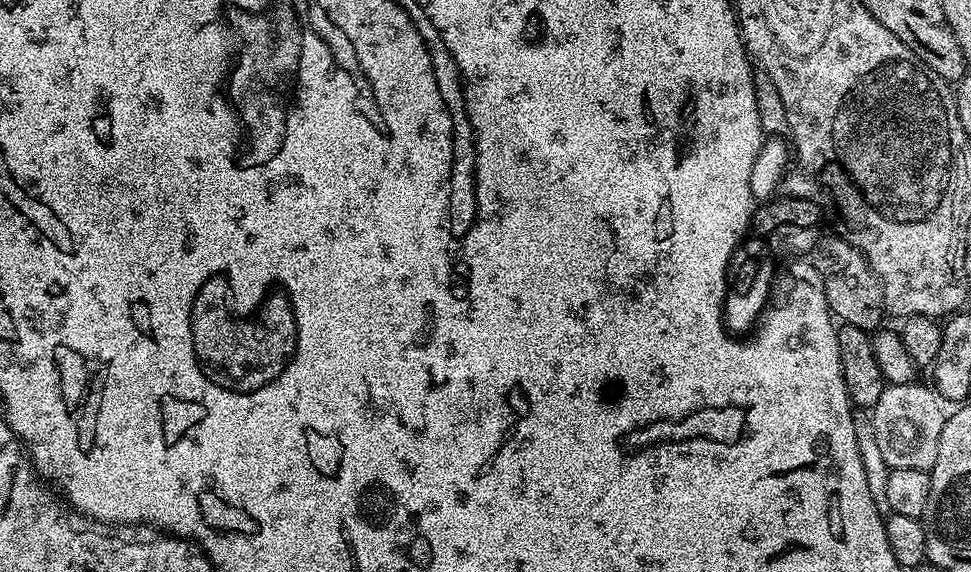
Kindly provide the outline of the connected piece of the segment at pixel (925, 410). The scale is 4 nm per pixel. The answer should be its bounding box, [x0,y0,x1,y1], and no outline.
[870,383,946,472]

